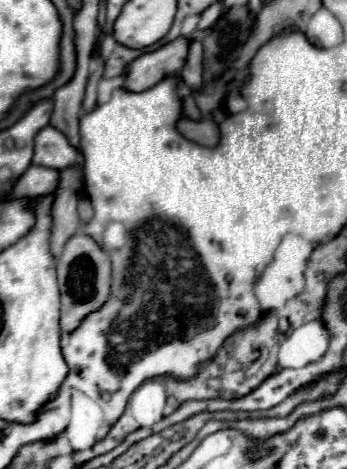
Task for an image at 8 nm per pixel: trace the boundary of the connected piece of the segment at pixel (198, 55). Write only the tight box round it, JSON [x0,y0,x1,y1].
[180,40,202,90]

